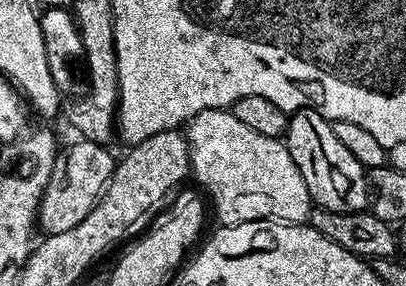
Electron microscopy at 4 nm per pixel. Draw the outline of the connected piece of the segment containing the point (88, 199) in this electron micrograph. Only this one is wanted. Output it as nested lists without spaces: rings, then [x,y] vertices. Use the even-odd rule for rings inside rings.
[[[77,138],[74,141],[62,156],[60,153],[54,159],[53,173],[43,190],[41,205],[37,211],[37,223],[45,236],[75,230],[75,226],[79,226],[79,222],[83,222],[83,218],[91,214],[91,210],[113,176],[115,156],[108,152],[110,149],[106,145],[96,144],[84,138]]]

